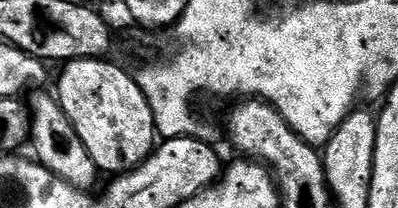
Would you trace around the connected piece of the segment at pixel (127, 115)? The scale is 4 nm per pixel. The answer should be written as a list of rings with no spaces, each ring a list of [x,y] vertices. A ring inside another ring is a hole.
[[[108,58],[69,60],[60,72],[54,95],[66,118],[78,130],[82,146],[90,150],[90,158],[101,173],[131,172],[152,155],[158,144],[154,114],[146,102],[146,94],[136,84],[131,71],[123,72]]]

